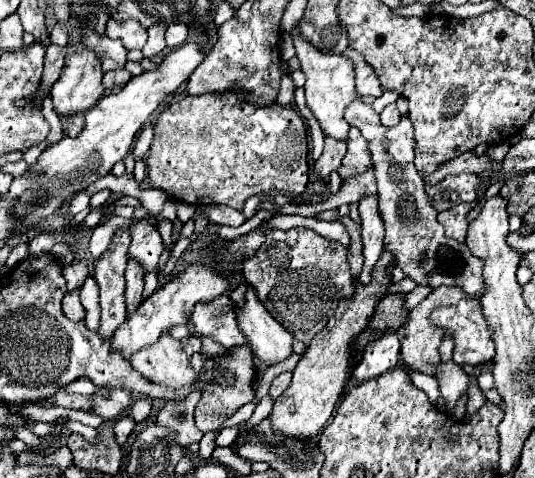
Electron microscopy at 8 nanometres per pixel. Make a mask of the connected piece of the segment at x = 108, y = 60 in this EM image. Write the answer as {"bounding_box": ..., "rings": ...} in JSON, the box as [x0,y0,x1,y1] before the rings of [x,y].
{"bounding_box":[84,27,126,73],"rings":[[[92,27],[86,29],[84,41],[86,41],[86,45],[90,49],[94,49],[100,55],[104,73],[122,69],[126,65],[126,49],[124,49],[124,45],[120,41],[114,41],[114,39],[108,39],[108,37],[100,37],[100,35],[96,35],[92,31]]]}

